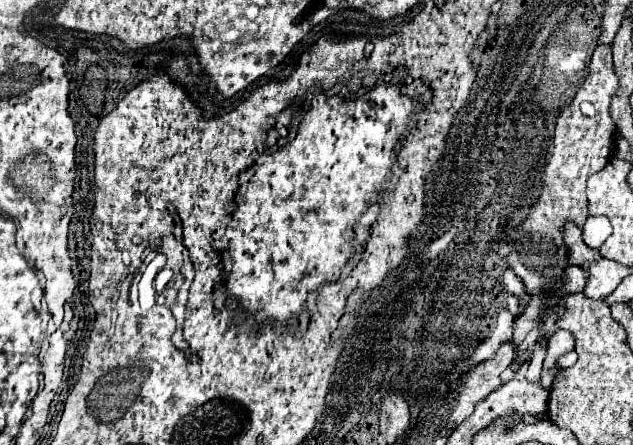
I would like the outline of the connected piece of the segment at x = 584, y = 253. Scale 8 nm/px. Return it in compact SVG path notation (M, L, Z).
M565 221L565 225L563 225L563 241L565 241L565 249L567 249L567 259L569 259L571 265L601 259L601 255L595 249L589 249L583 243L582 230L573 221Z

